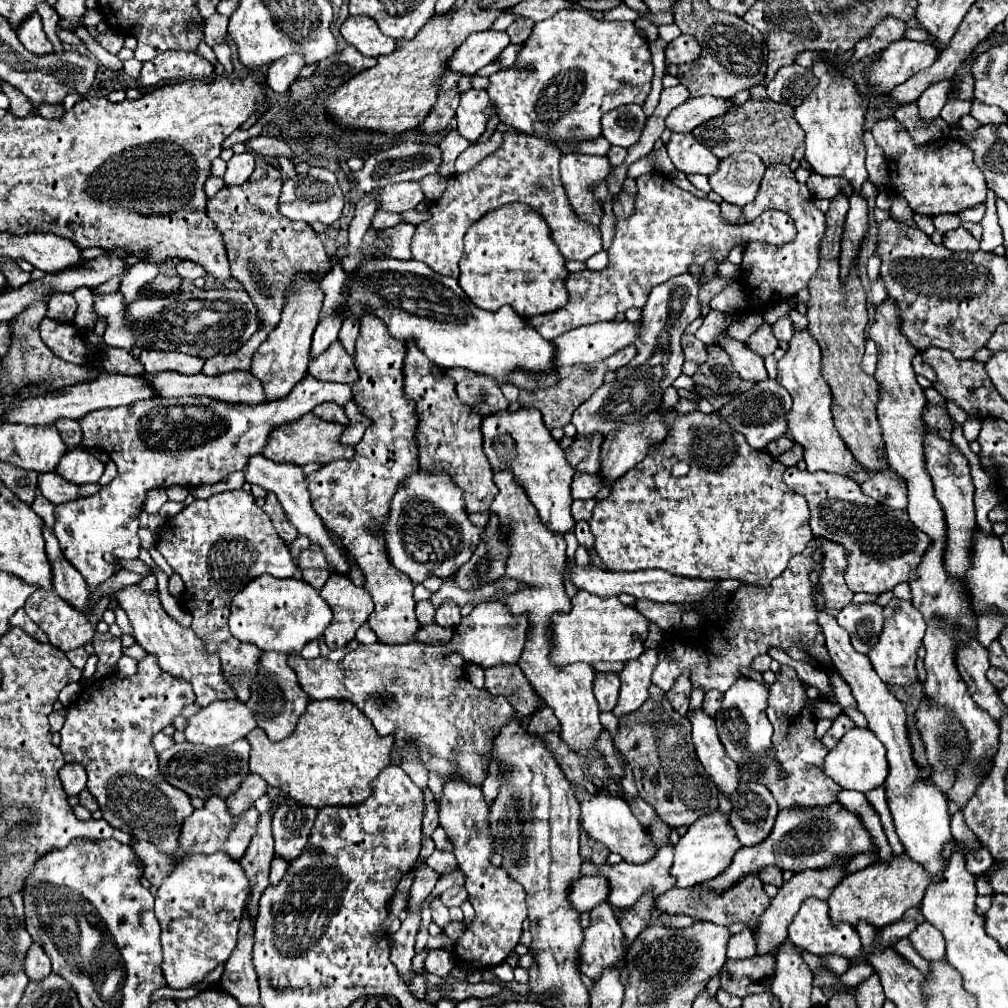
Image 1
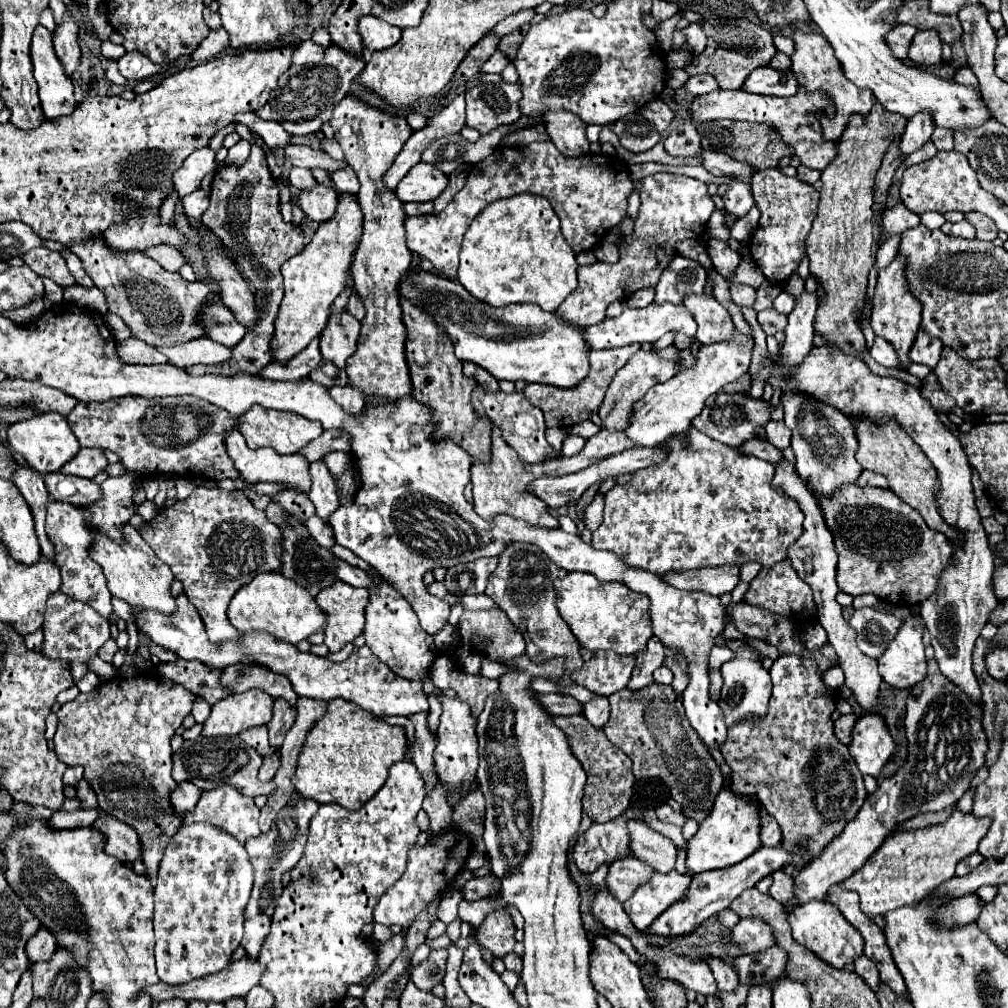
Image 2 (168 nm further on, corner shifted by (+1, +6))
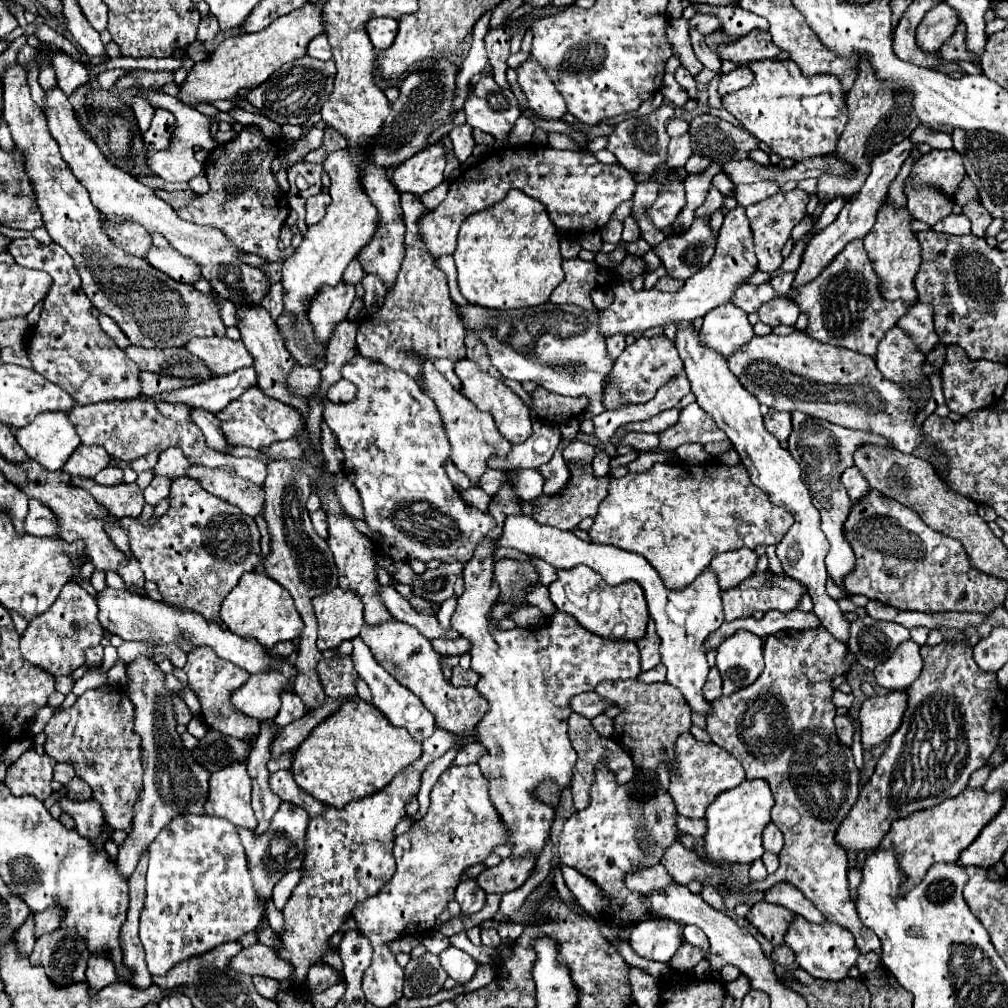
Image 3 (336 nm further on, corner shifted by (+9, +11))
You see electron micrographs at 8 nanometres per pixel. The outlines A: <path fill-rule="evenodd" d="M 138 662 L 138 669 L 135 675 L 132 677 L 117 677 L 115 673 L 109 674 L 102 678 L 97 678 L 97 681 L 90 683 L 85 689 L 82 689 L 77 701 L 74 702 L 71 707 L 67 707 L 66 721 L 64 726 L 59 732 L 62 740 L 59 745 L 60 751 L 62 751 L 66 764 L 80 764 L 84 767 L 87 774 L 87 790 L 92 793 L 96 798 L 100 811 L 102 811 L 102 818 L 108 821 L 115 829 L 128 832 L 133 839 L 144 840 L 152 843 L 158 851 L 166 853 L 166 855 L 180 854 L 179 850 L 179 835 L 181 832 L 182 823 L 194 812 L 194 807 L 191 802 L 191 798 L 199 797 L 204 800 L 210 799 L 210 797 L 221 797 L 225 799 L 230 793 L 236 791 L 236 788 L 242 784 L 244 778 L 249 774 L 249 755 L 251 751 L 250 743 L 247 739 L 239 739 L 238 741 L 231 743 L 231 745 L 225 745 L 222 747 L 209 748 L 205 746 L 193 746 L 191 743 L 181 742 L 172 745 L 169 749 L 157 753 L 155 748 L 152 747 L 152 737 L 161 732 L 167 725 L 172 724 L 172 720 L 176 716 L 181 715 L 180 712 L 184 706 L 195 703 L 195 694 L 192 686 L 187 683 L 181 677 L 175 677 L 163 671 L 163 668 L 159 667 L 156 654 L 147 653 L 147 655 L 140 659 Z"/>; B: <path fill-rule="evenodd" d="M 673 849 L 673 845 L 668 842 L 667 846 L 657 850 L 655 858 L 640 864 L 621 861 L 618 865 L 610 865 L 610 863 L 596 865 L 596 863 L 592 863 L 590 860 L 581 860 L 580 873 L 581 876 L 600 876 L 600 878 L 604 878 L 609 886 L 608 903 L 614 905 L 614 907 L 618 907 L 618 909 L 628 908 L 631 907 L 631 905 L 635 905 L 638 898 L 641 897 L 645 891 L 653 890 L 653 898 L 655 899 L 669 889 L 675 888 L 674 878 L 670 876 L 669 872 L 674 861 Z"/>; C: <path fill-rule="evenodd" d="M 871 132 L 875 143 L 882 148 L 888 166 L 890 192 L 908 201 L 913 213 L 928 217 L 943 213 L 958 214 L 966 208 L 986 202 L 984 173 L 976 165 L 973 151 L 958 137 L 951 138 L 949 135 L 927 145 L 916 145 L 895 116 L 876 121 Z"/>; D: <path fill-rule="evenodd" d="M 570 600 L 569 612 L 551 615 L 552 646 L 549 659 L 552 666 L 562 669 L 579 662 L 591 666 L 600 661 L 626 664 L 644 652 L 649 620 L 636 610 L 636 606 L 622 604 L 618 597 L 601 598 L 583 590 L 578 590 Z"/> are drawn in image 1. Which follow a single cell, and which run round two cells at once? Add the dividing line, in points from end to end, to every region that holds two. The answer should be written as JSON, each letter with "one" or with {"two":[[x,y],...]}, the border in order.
{"A":{"two":[[157,753],[157,766],[162,777],[173,786],[181,789],[190,798]]},"B":"one","C":"one","D":"one"}

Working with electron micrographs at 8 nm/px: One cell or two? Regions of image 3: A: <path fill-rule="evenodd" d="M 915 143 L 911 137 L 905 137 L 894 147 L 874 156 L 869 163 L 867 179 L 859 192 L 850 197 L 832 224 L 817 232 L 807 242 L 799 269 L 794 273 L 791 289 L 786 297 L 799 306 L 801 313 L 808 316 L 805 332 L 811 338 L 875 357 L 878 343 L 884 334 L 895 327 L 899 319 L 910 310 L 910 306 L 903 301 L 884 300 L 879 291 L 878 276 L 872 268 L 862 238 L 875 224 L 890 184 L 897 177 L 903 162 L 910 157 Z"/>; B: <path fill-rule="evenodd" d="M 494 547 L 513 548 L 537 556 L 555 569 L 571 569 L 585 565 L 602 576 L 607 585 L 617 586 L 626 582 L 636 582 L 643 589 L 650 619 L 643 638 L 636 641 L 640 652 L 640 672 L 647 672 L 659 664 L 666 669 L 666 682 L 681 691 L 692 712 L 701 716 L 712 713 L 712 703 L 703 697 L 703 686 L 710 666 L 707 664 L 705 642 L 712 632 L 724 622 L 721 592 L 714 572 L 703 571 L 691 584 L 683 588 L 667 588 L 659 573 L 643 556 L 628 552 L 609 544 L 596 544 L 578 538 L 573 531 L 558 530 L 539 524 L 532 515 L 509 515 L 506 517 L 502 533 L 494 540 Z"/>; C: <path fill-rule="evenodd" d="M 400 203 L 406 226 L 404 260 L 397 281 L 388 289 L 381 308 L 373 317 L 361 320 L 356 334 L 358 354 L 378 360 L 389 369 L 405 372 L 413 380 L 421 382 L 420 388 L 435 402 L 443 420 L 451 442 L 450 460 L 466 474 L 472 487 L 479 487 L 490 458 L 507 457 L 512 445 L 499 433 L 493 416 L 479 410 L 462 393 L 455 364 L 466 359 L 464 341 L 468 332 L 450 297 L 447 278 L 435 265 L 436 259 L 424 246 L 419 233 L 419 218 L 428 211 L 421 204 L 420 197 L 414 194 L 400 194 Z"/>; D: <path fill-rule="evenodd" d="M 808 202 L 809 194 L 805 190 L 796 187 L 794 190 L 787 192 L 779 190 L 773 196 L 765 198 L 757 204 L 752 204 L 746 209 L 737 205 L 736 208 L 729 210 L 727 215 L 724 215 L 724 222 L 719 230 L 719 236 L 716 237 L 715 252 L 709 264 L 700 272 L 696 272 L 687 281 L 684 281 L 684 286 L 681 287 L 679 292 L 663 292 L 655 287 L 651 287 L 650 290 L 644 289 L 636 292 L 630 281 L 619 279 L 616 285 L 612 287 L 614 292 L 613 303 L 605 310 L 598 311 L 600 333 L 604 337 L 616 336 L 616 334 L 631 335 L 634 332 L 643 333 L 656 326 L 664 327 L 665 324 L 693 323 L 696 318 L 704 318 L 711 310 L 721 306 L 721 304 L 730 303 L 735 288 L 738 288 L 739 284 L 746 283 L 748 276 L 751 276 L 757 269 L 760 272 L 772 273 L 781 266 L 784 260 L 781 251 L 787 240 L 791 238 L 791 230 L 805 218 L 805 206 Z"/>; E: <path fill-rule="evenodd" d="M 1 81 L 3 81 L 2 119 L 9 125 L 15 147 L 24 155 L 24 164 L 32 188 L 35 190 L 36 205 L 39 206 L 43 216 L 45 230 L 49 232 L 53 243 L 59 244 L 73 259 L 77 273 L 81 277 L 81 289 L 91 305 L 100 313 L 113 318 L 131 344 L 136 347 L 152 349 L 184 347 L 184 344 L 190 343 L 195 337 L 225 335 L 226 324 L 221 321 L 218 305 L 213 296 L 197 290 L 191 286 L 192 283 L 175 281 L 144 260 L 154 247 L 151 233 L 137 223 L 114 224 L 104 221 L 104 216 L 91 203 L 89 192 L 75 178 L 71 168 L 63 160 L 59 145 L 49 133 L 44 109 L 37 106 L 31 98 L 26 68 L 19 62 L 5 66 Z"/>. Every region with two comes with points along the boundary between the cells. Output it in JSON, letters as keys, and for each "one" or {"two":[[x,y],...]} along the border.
{"A":{"two":[[861,239],[851,240],[824,267],[816,278],[795,292],[790,291]]},"B":{"two":[[649,619],[654,623],[659,639],[658,652],[660,663]]},"C":{"two":[[421,382],[423,379],[422,363],[426,358],[461,391]]},"D":{"two":[[746,209],[745,215],[750,227],[757,268]]},"E":{"two":[[103,220],[103,230],[117,246],[143,259]]}}

